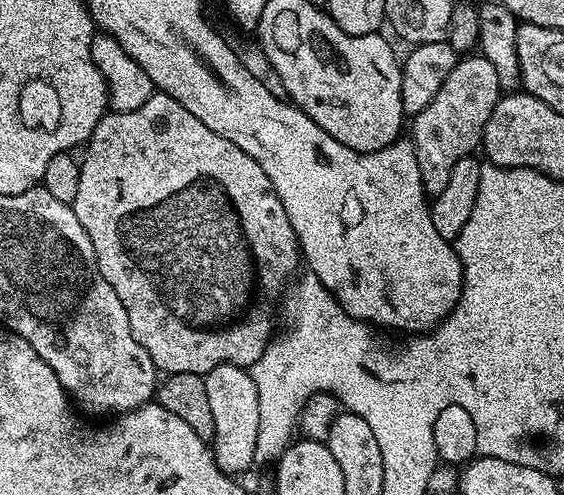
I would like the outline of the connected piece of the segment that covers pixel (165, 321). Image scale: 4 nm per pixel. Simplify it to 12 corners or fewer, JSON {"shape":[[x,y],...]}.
{"shape":[[157,91],[72,208],[155,369],[258,362],[300,269],[260,163]]}

